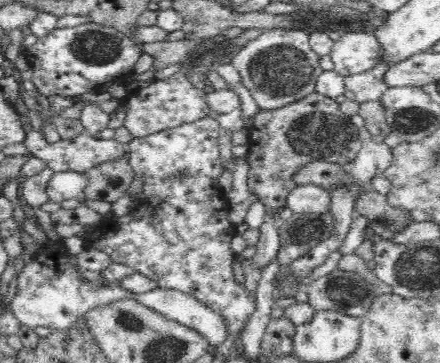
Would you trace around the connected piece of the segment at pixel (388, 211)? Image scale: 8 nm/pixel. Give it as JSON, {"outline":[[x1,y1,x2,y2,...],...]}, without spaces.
{"outline":[[369,191,356,200,357,212,367,219,367,226,372,228,375,239,394,240,395,235,416,220,404,208,397,208,387,203,387,196,376,191]]}

